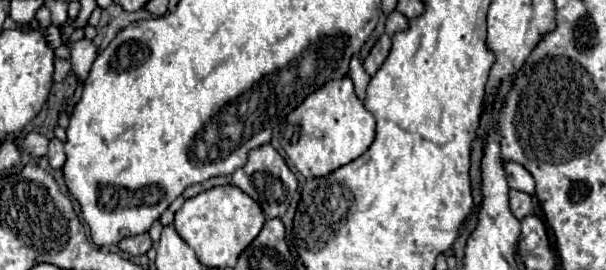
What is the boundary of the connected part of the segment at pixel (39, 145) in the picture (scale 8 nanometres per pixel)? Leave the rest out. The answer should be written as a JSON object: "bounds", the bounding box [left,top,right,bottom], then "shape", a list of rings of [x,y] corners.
{"bounds":[24,132,48,158],"shape":[[[28,132],[24,138],[24,148],[34,156],[40,158],[48,152],[48,138],[40,132]]]}

